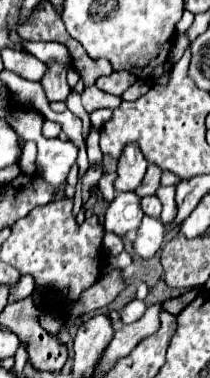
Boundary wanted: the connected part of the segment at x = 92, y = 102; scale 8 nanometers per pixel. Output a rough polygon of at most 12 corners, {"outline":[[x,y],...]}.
{"outline":[[96,85],[86,87],[82,105],[88,113],[116,109],[122,97],[108,95]]}

